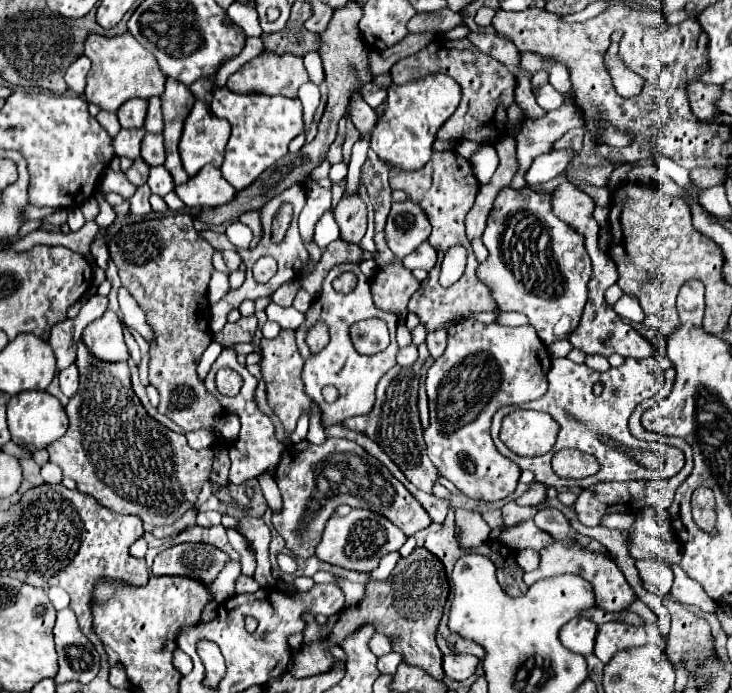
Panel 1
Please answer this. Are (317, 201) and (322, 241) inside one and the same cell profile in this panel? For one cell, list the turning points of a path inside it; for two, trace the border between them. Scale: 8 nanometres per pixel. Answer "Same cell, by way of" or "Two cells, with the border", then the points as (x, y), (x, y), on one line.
Two cells, with the border (313, 241), (315, 225), (318, 223), (318, 220), (320, 220), (320, 218), (323, 216), (323, 213), (329, 212), (331, 210)

